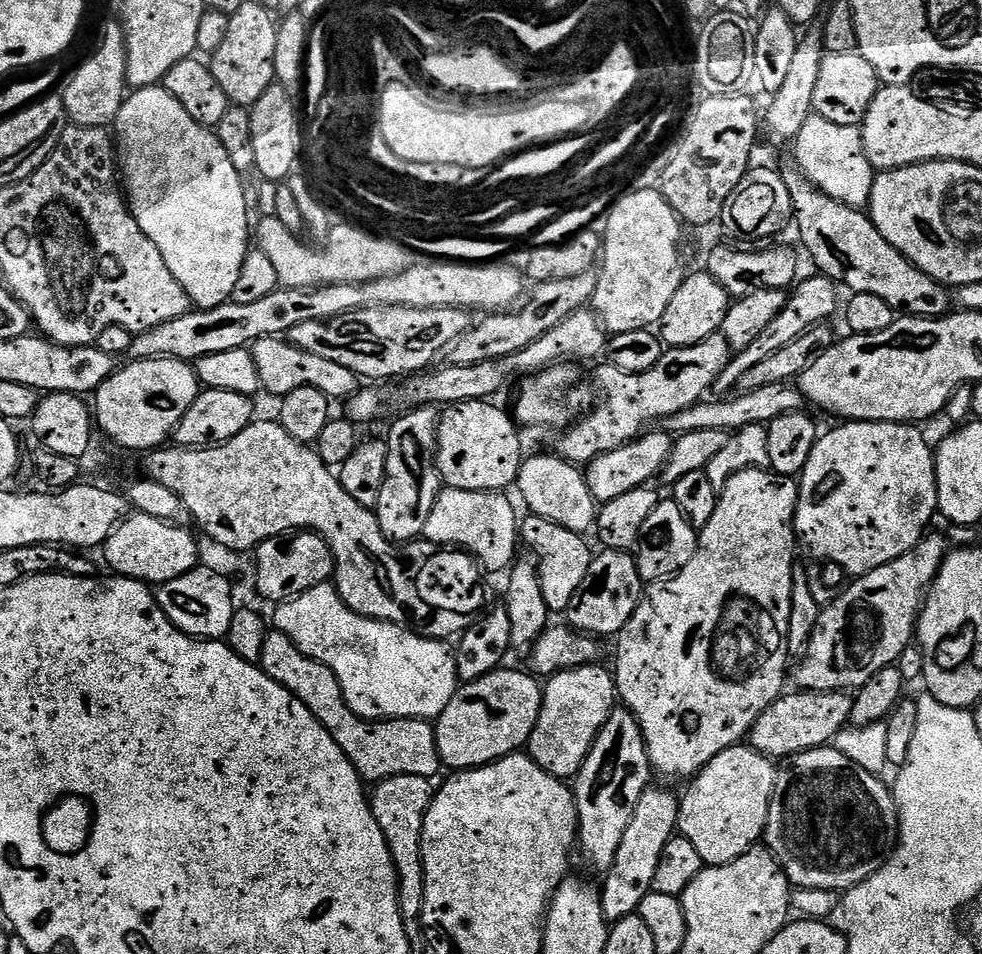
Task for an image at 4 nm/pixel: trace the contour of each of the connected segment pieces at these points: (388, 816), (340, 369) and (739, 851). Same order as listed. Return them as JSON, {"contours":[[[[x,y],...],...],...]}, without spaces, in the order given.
{"contours":[[[[390,776],[381,780],[371,789],[370,803],[374,818],[378,818],[378,826],[382,826],[382,834],[386,834],[386,842],[390,846],[390,852],[394,858],[396,873],[400,878],[400,902],[401,905],[420,906],[423,902],[424,870],[422,854],[423,820],[426,818],[428,807],[432,804],[434,795],[433,781],[426,776]]],[[[267,336],[251,345],[250,351],[254,366],[258,366],[261,389],[275,398],[283,398],[299,388],[313,388],[326,394],[329,401],[344,402],[362,387],[361,377],[346,370],[346,366],[338,366],[338,362],[330,362],[327,358],[318,358],[318,354],[306,354],[306,350],[294,346],[287,338]]],[[[741,742],[722,750],[691,777],[692,785],[680,796],[678,832],[698,849],[705,865],[734,862],[763,841],[778,775],[772,764],[757,748]]]]}

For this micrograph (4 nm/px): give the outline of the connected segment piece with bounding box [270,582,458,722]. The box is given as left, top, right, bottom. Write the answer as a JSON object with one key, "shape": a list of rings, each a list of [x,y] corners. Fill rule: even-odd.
{"shape":[[[335,583],[319,584],[306,590],[293,600],[275,605],[276,613],[270,616],[275,631],[286,634],[302,654],[322,662],[338,678],[342,694],[355,716],[364,720],[426,720],[435,721],[442,714],[450,698],[456,693],[456,653],[451,643],[440,638],[417,634],[407,627],[385,624],[383,620],[369,620],[352,612],[336,593]]]}

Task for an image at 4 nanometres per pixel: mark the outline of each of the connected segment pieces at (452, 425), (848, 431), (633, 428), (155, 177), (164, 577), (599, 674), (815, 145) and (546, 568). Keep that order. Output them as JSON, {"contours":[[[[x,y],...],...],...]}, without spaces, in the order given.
{"contours":[[[[471,400],[465,404],[453,404],[440,417],[440,427],[436,429],[436,468],[440,479],[449,488],[467,492],[499,492],[512,488],[520,477],[520,436],[518,425],[511,415],[495,408],[488,400]]],[[[862,420],[859,422],[844,422],[833,432],[828,432],[817,439],[814,450],[806,462],[803,472],[798,477],[798,487],[800,497],[796,503],[796,519],[794,521],[794,531],[804,544],[816,556],[821,556],[824,560],[833,560],[836,564],[841,564],[846,571],[852,572],[853,577],[863,576],[864,573],[874,570],[891,560],[897,560],[899,556],[904,556],[909,552],[919,540],[924,539],[929,531],[928,523],[932,520],[932,515],[937,515],[936,506],[936,458],[933,445],[928,445],[928,440],[919,432],[919,427],[908,422],[889,424],[887,422],[873,422]]],[[[718,331],[694,346],[668,348],[661,360],[644,373],[620,372],[614,365],[605,363],[596,372],[596,405],[584,421],[573,423],[563,433],[559,455],[577,466],[587,466],[594,458],[636,439],[651,420],[667,422],[674,414],[699,404],[715,389],[716,380],[733,355],[730,342],[723,331]]],[[[164,87],[137,88],[131,94],[125,95],[124,104],[118,110],[114,121],[114,144],[118,149],[122,184],[126,189],[126,199],[128,207],[132,209],[132,217],[136,219],[138,226],[142,226],[142,234],[146,234],[146,238],[150,238],[150,242],[158,246],[158,254],[162,254],[170,274],[178,278],[178,286],[186,290],[189,301],[197,309],[217,308],[220,304],[229,303],[232,299],[234,285],[238,282],[238,273],[242,271],[242,262],[250,250],[250,220],[248,224],[248,200],[244,197],[244,184],[240,181],[243,180],[242,174],[234,170],[234,162],[230,162],[226,150],[222,150],[222,142],[218,142],[215,131],[203,128],[201,124],[194,122],[194,118],[190,118],[190,114],[186,114],[186,110],[178,106],[178,98],[171,96]]],[[[143,514],[129,515],[112,531],[112,536],[102,546],[104,560],[120,578],[139,580],[149,586],[159,586],[191,572],[201,563],[200,548],[187,527],[167,524],[165,520]]],[[[594,663],[584,664],[580,668],[567,668],[565,672],[557,672],[543,685],[542,710],[538,714],[538,722],[528,739],[526,752],[535,764],[542,766],[542,770],[546,770],[551,776],[575,778],[579,774],[580,767],[586,762],[596,736],[602,730],[602,726],[606,726],[612,711],[618,707],[615,675],[609,669],[607,672],[600,667],[599,663]]],[[[813,114],[806,118],[802,130],[798,130],[794,147],[795,163],[814,187],[848,207],[863,209],[867,205],[874,169],[870,158],[866,158],[859,127],[838,126],[838,122],[826,122],[826,118]]],[[[525,515],[518,528],[518,536],[532,547],[531,555],[536,561],[536,569],[542,582],[542,598],[546,598],[546,606],[549,613],[567,613],[570,602],[582,586],[586,574],[590,570],[594,559],[594,552],[588,549],[588,544],[583,535],[571,532],[569,528],[558,526],[541,516]]]]}

